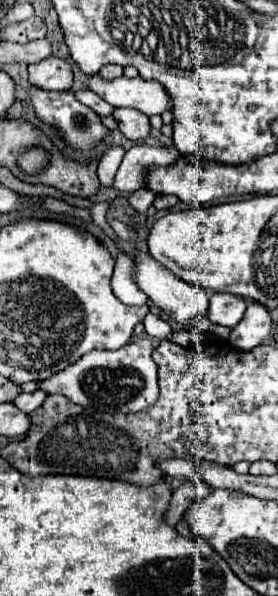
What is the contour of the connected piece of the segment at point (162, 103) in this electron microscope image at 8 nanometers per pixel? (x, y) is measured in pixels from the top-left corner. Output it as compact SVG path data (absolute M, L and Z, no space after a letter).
M95 74L87 78L87 86L115 108L135 108L147 116L161 114L171 108L169 96L165 94L163 86L157 82L147 82L139 76L121 76L113 82L101 82L101 78L97 78Z

